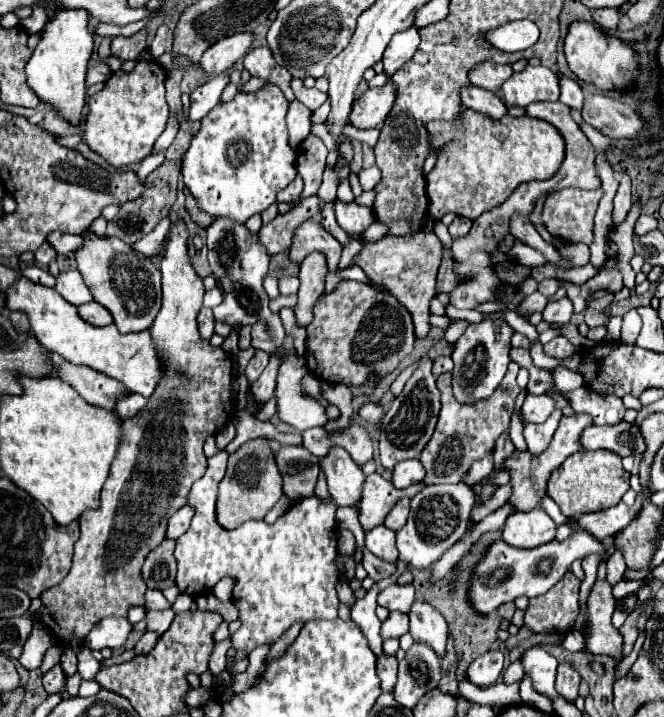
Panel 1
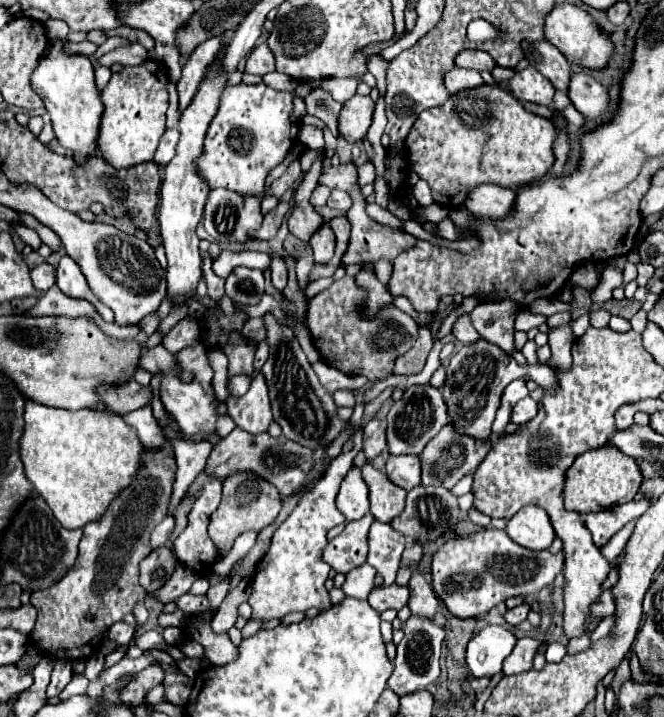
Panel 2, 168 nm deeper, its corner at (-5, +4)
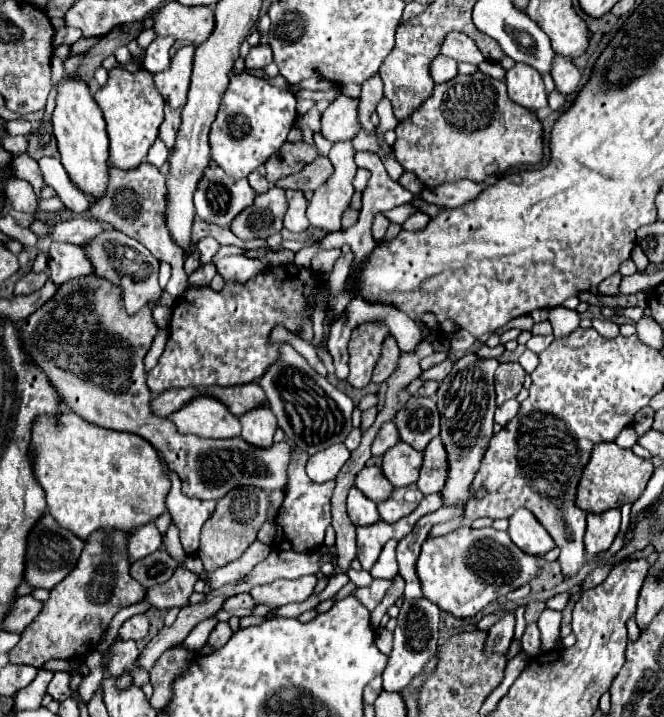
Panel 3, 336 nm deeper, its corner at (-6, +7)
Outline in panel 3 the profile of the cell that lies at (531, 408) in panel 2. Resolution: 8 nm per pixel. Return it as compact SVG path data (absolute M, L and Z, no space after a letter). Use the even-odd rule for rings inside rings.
M507 400L503 406L497 408L497 412L495 412L495 422L499 422L501 426L505 426L511 418L517 416L519 408L521 408L521 404L519 404L517 400Z

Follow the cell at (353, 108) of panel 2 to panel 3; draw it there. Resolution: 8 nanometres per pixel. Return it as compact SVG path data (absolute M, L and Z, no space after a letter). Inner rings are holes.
M339 94L331 106L321 114L321 132L329 142L353 140L361 130L359 100Z

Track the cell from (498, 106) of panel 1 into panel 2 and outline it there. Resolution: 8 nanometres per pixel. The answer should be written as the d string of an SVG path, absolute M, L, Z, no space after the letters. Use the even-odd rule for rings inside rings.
M452 67L446 75L444 75L444 85L448 89L448 93L458 93L462 89L470 89L470 87L478 87L482 85L482 77L478 71L470 71L470 69L460 69L460 67Z

